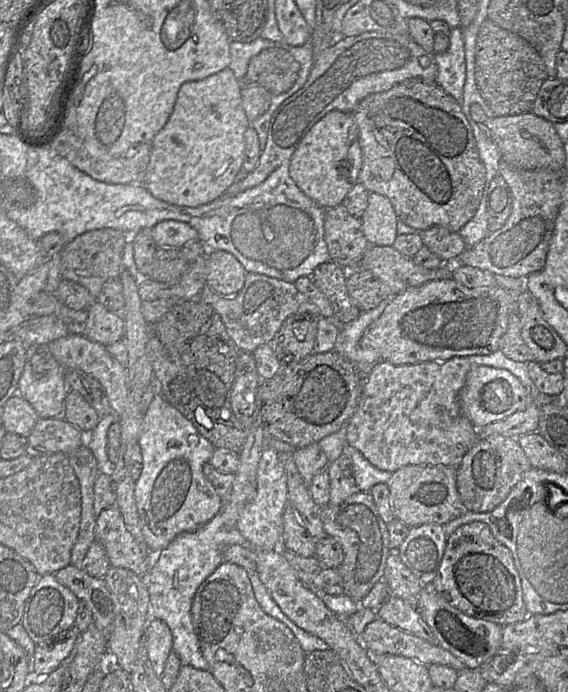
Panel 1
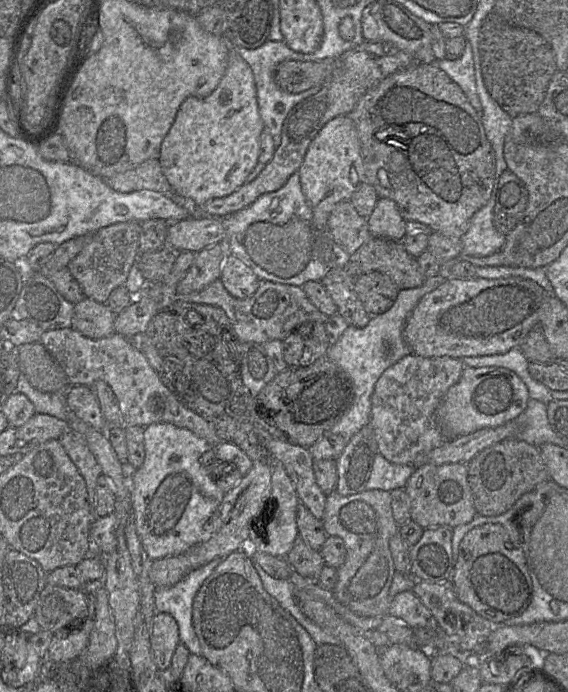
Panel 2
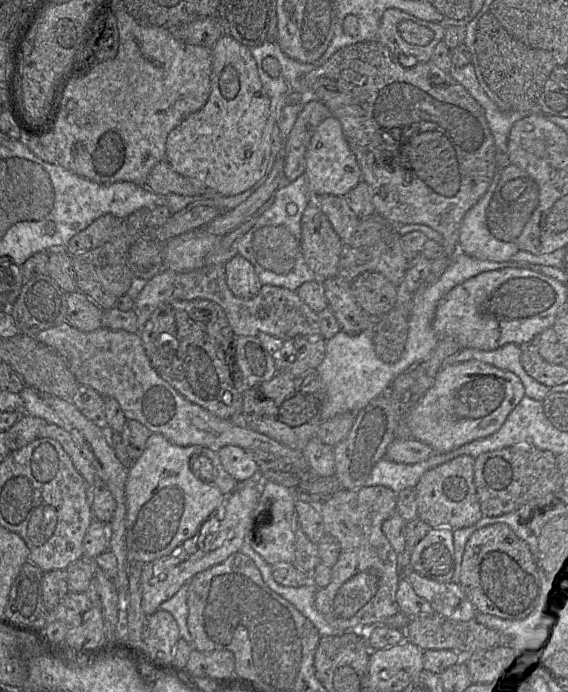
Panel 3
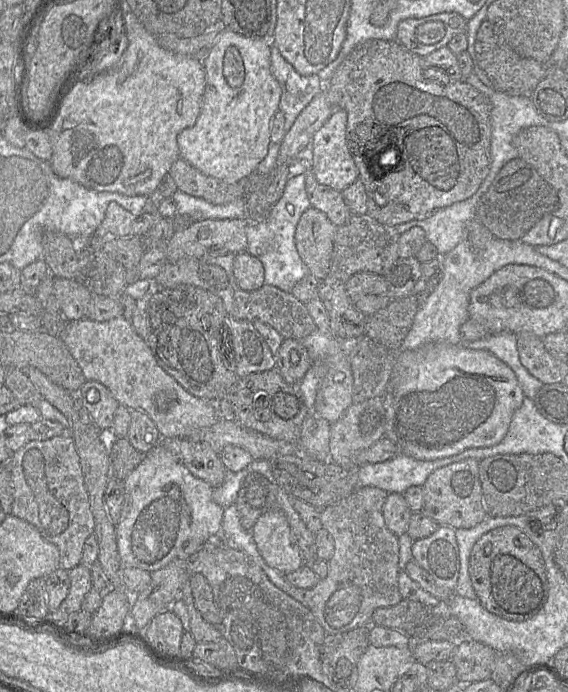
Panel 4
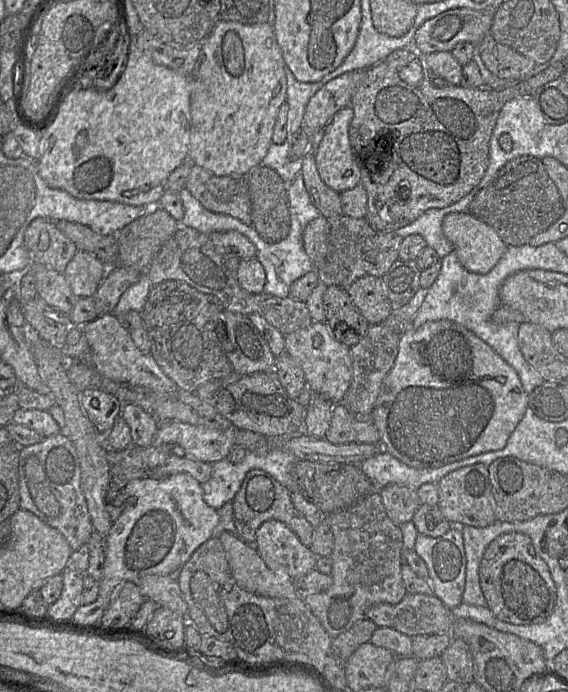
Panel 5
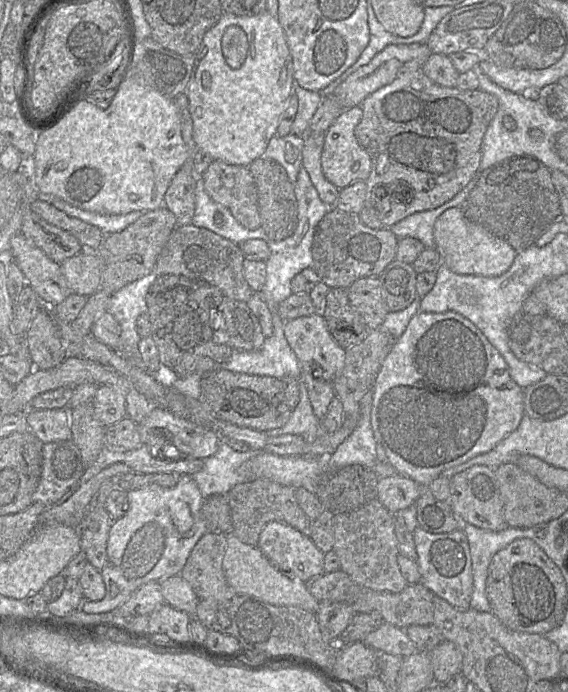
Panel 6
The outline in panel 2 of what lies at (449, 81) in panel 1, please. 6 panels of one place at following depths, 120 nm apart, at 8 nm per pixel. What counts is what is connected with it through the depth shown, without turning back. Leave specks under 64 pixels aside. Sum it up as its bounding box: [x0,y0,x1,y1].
[433,42,482,115]

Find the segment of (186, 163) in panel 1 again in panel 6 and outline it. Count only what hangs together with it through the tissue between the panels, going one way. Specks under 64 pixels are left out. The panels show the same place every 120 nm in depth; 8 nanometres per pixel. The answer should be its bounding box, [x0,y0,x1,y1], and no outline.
[185,11,294,167]

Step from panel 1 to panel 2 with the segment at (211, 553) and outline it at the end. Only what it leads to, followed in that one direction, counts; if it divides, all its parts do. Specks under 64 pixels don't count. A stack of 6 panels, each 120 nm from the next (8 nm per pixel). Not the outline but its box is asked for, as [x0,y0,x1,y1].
[155,558,223,656]

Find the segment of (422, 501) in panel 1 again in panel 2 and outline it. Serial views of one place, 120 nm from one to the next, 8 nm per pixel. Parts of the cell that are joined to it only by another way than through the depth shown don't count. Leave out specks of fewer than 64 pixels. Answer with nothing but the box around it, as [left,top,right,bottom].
[404,464,477,529]

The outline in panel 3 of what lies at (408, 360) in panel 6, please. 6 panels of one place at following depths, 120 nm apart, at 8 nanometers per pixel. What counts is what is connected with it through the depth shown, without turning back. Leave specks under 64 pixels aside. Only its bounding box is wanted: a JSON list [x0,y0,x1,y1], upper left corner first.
[395,360,525,453]

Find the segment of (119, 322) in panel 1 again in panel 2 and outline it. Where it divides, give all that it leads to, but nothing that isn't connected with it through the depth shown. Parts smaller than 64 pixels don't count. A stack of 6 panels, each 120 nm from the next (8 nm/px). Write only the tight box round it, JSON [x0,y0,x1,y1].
[72,298,116,339]

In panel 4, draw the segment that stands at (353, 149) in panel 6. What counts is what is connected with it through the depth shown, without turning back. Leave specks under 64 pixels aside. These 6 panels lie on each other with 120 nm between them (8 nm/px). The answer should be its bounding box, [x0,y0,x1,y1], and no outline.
[310,109,359,192]

